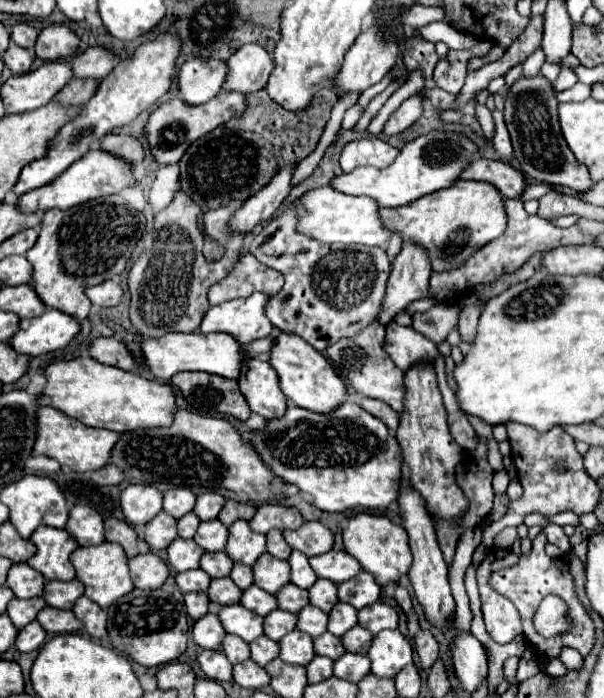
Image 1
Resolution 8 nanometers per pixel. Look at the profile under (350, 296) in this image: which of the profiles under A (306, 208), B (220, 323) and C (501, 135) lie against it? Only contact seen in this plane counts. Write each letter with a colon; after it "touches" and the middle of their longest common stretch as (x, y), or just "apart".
A: touches (302, 231)
B: touches (267, 316)
C: apart

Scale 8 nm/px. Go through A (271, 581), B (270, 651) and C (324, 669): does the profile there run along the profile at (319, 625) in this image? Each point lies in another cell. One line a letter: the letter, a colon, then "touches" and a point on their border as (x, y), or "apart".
A: apart
B: apart
C: apart

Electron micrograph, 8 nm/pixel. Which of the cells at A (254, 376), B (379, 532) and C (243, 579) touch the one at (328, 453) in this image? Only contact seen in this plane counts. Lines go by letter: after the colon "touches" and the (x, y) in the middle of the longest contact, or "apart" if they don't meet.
A: touches (281, 416)
B: touches (368, 512)
C: apart

